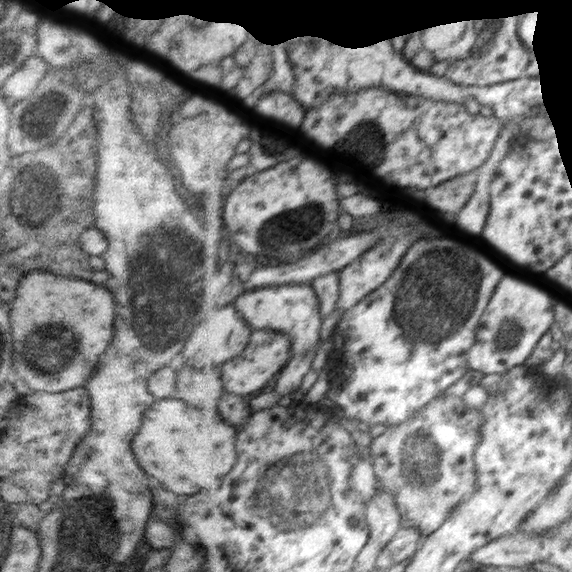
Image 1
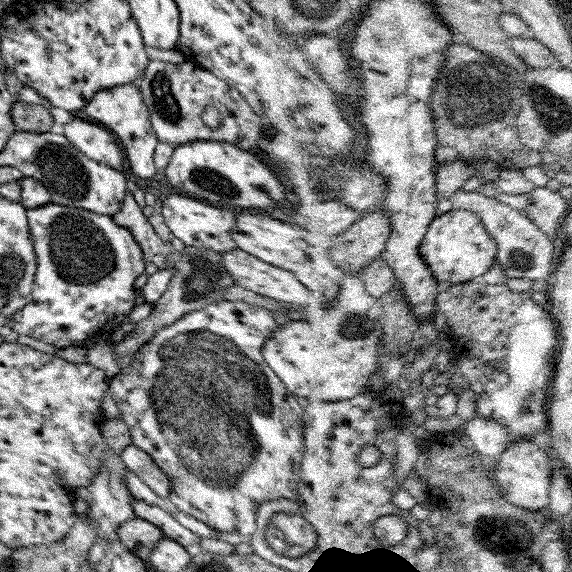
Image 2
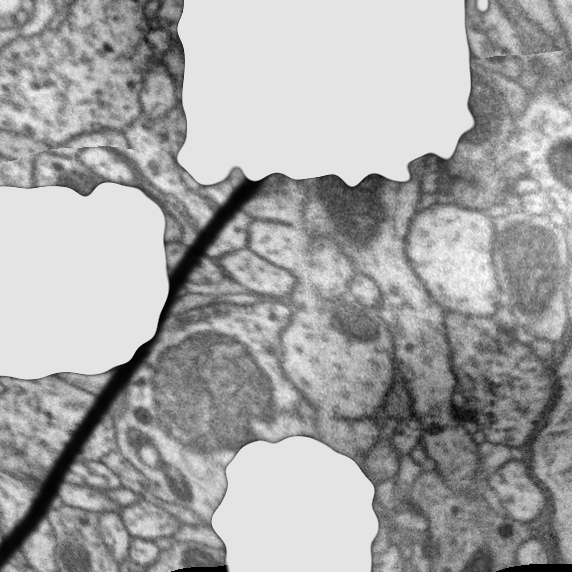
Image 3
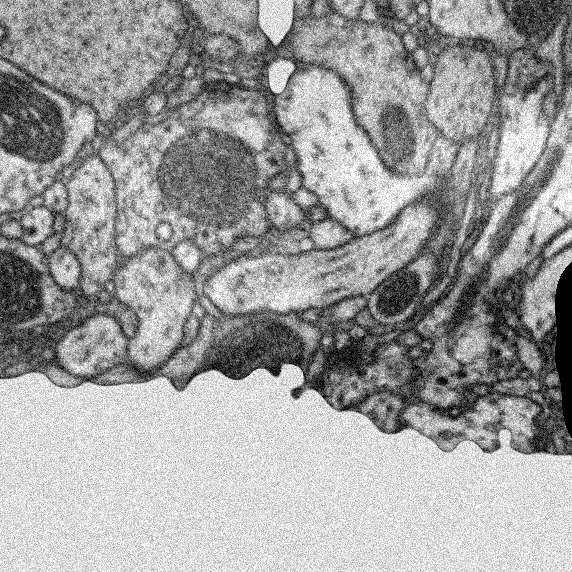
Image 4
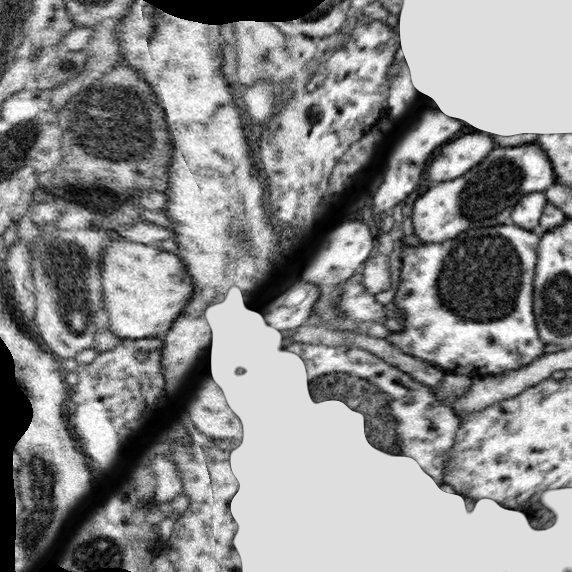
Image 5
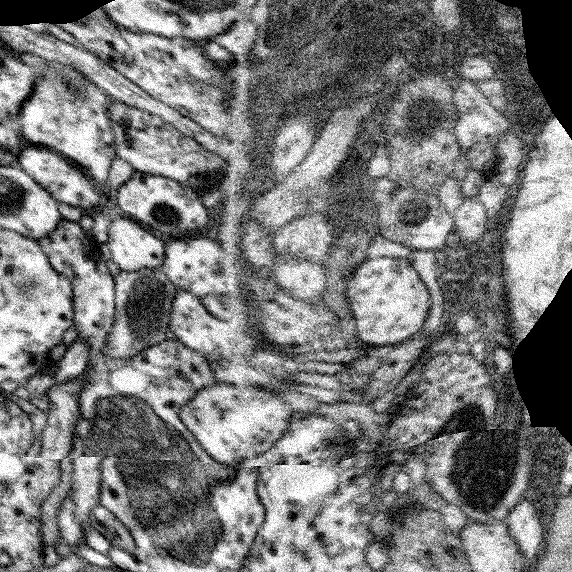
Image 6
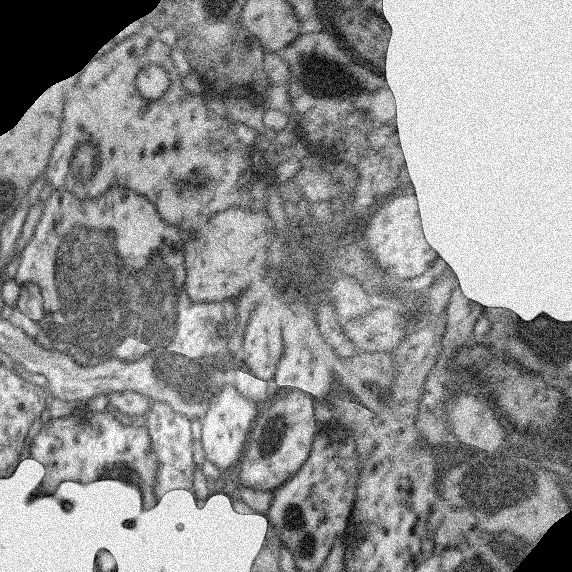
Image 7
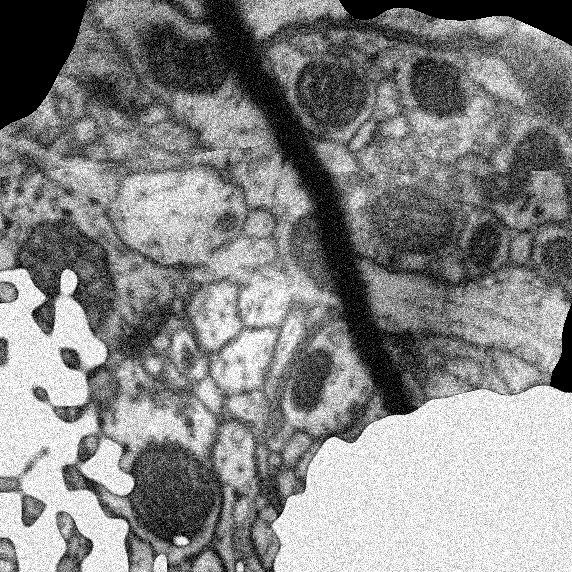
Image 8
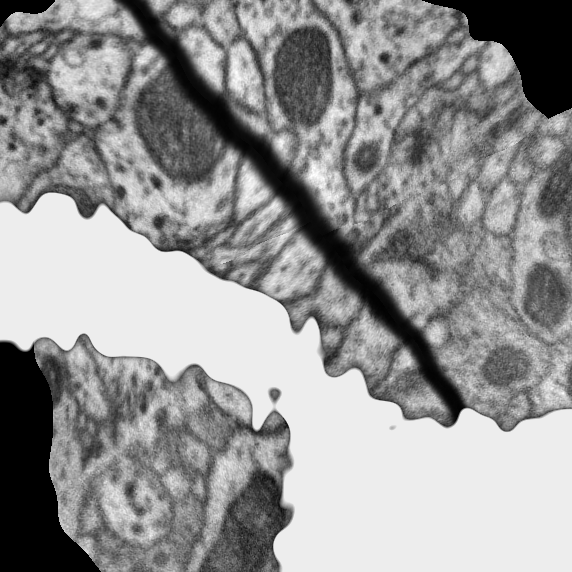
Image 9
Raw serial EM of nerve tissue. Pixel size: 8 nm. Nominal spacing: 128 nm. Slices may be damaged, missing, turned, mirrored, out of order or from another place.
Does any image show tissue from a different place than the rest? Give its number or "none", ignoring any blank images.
4

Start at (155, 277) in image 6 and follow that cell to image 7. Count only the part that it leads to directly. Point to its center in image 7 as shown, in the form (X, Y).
(181, 375)

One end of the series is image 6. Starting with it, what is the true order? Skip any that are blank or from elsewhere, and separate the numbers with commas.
6, 7, 2, 5, 3, 8, 1, 9

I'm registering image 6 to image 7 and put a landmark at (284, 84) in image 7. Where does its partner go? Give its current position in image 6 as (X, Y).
(442, 488)

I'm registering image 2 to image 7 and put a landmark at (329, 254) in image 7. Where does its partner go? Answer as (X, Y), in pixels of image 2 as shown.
(393, 297)

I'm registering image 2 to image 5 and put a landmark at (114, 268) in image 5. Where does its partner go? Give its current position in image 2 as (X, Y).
(480, 224)

